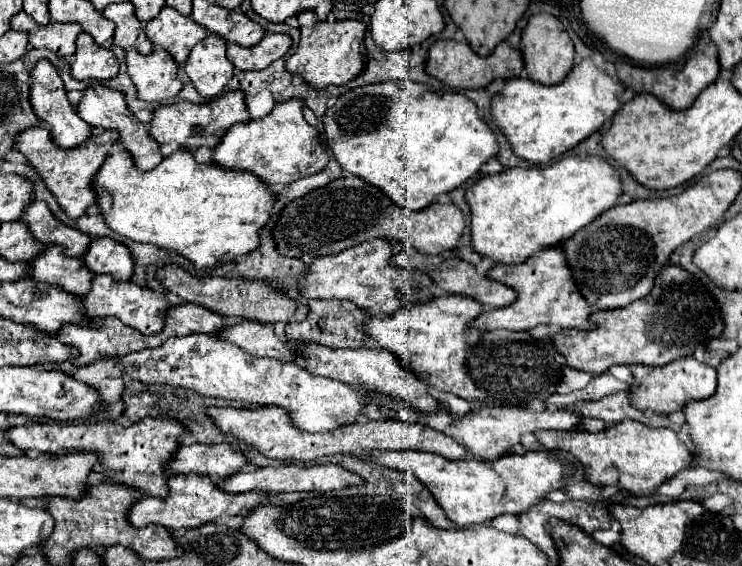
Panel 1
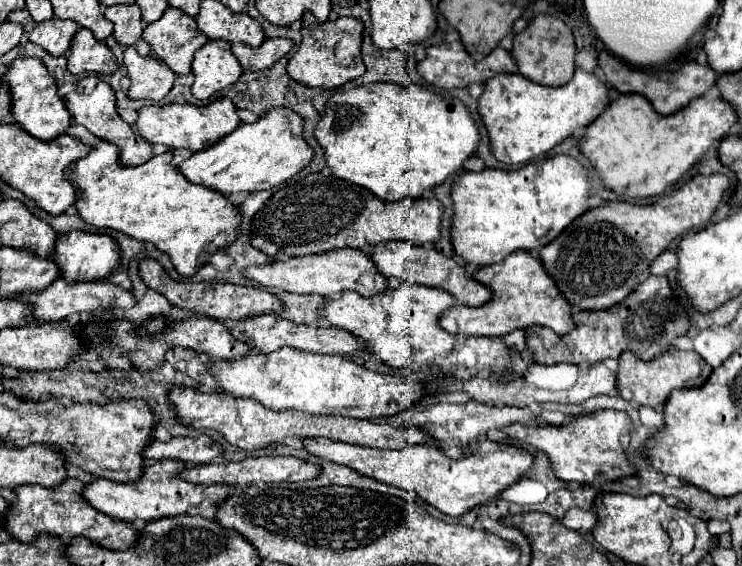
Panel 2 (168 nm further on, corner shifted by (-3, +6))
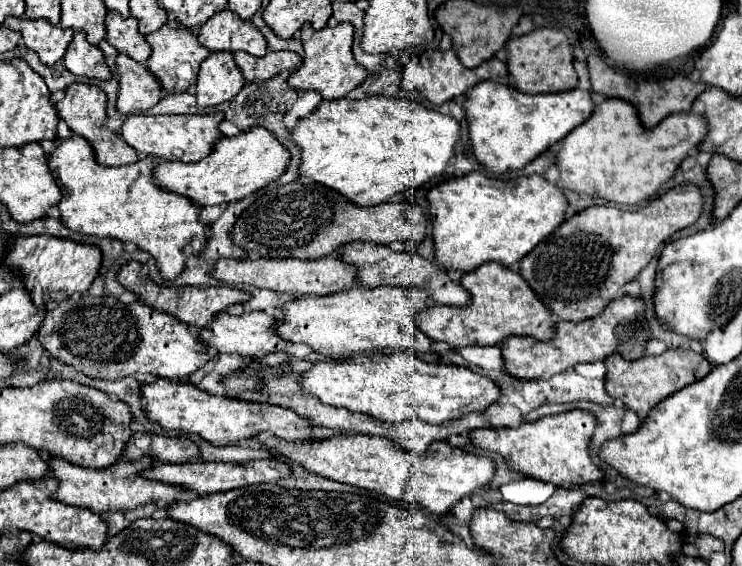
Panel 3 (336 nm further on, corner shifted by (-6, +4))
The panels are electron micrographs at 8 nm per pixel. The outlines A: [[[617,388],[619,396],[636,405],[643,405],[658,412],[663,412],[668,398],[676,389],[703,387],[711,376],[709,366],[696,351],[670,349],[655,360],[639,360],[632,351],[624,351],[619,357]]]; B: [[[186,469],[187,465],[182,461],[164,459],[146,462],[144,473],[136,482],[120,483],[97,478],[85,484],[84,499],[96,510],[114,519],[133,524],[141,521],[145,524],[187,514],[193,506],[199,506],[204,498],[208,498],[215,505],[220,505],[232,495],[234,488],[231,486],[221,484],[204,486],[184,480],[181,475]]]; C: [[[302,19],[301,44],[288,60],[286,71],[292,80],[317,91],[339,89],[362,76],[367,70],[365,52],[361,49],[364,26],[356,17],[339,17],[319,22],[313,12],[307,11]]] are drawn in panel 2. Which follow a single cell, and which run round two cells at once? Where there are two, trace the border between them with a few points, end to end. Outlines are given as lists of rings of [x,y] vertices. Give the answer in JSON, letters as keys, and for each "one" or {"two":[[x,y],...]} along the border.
{"A":"one","B":"one","C":"one"}

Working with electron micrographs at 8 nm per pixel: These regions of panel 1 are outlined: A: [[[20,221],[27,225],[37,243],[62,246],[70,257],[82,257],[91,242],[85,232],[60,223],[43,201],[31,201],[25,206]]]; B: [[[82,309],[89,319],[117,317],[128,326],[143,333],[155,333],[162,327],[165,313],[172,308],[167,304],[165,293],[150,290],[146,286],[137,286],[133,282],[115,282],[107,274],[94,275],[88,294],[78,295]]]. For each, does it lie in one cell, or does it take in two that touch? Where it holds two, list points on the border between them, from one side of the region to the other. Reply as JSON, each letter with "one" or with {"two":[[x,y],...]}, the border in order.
{"A":"one","B":"one"}

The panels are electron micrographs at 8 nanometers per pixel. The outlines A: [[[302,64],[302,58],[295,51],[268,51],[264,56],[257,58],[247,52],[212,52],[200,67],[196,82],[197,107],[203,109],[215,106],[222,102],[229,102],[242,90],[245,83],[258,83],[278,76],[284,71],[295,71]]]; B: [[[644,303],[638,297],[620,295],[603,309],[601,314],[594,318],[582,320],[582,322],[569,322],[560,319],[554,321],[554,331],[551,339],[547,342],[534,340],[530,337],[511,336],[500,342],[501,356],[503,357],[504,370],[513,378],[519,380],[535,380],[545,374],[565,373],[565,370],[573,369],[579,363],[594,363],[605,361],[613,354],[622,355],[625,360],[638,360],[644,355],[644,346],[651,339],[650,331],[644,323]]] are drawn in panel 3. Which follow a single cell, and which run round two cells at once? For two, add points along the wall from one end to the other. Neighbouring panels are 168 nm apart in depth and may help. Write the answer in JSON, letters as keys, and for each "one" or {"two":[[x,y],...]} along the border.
{"A":{"two":[[233,53],[234,63],[246,82]]},"B":"one"}

